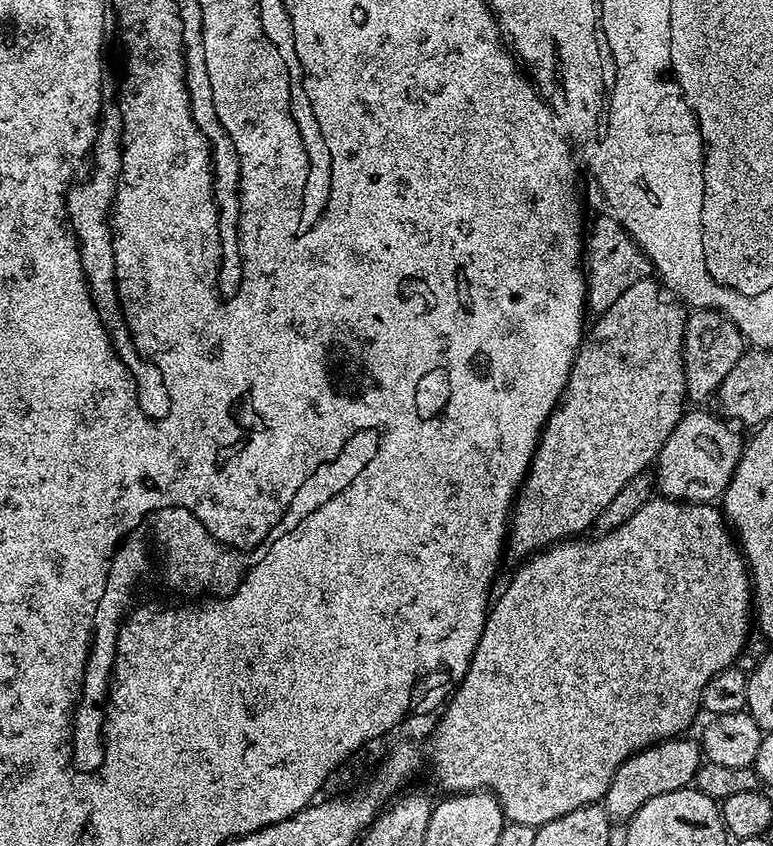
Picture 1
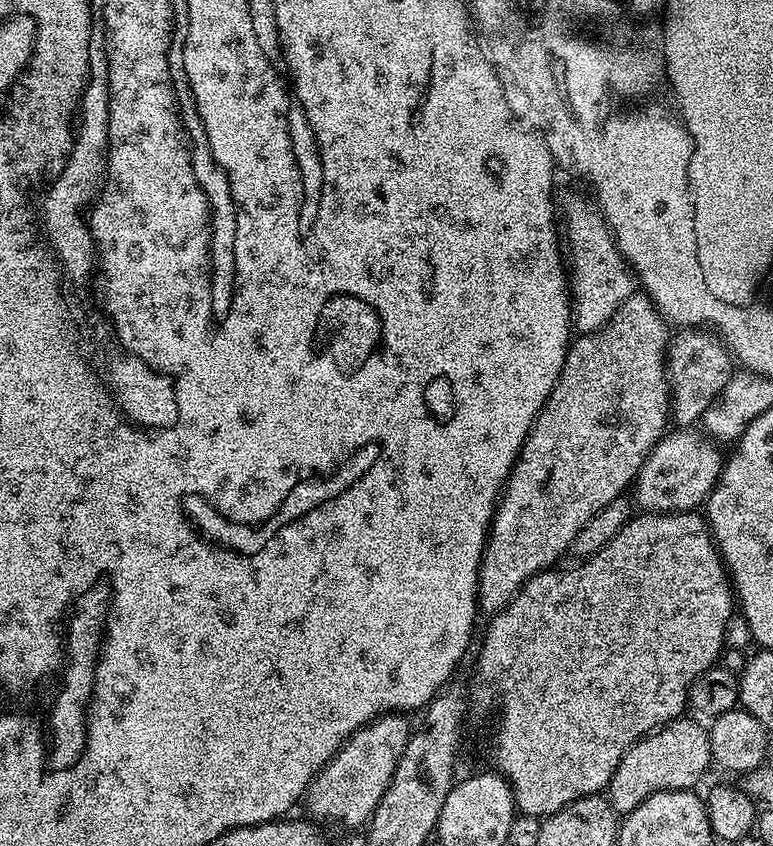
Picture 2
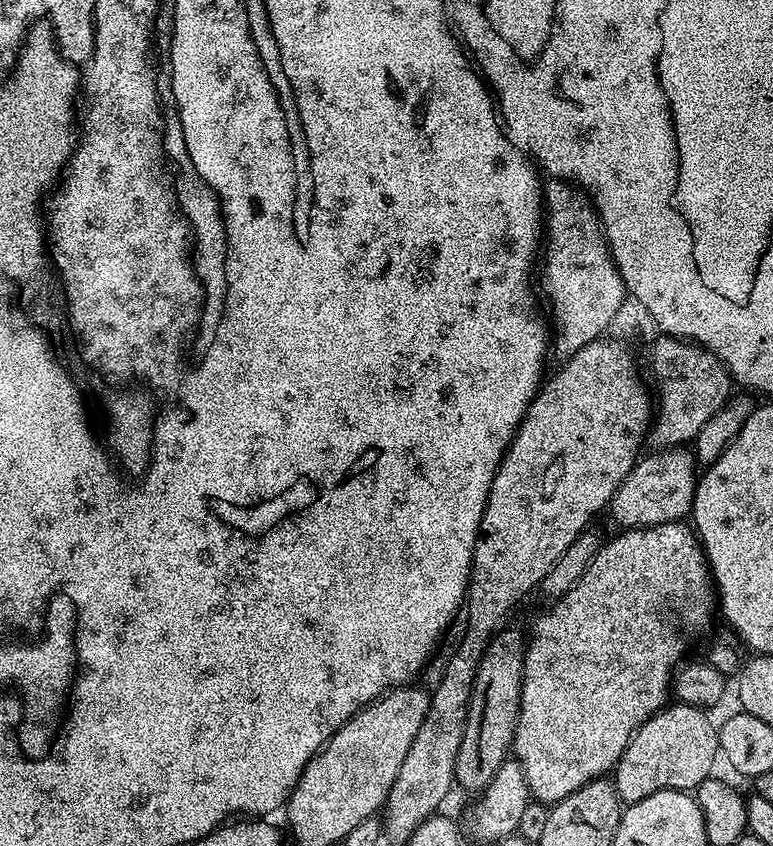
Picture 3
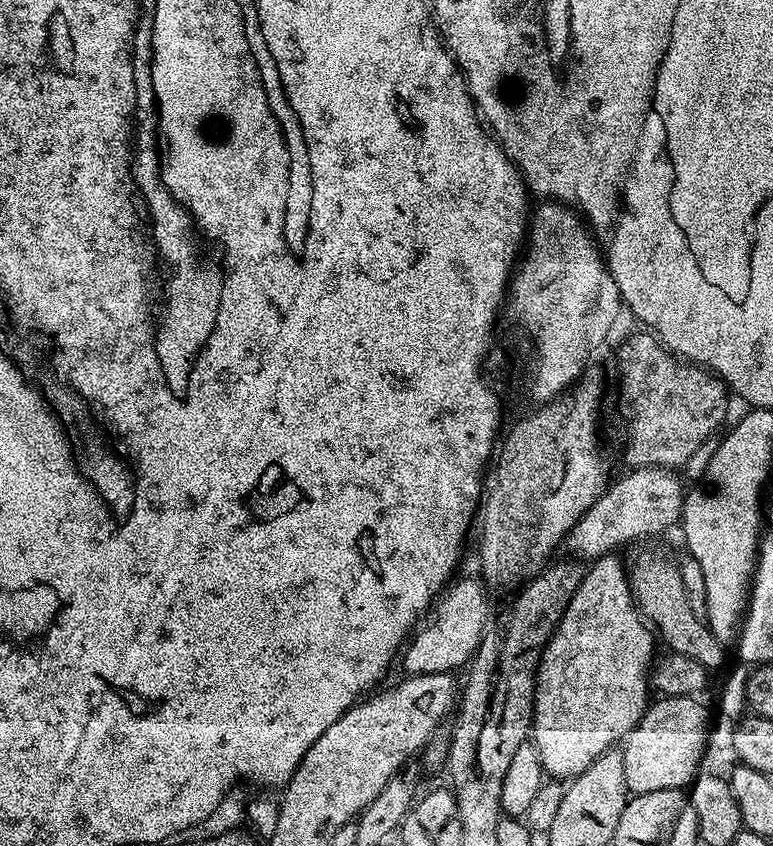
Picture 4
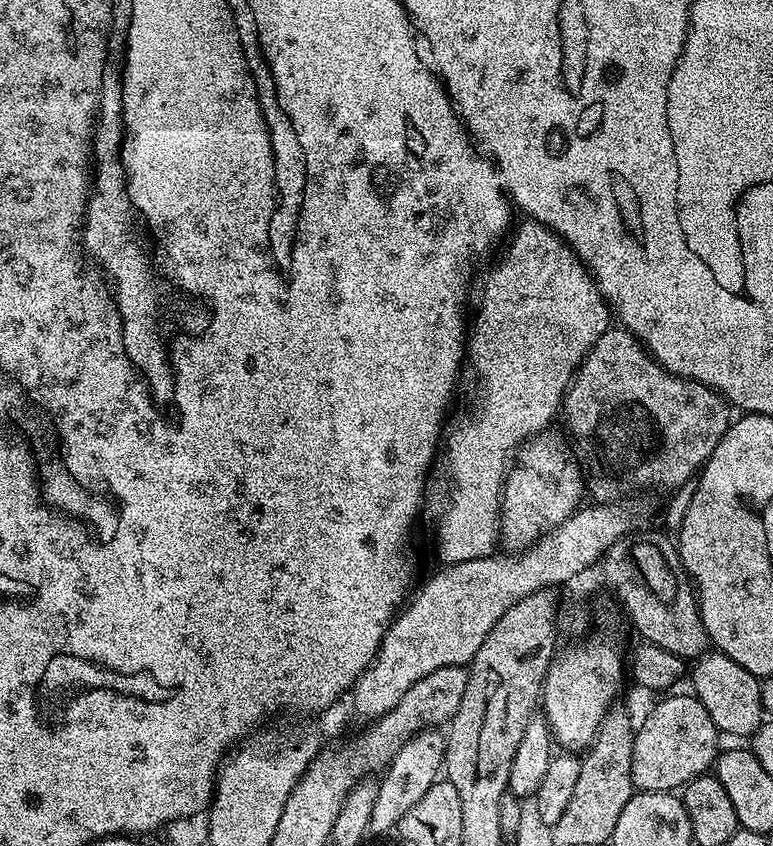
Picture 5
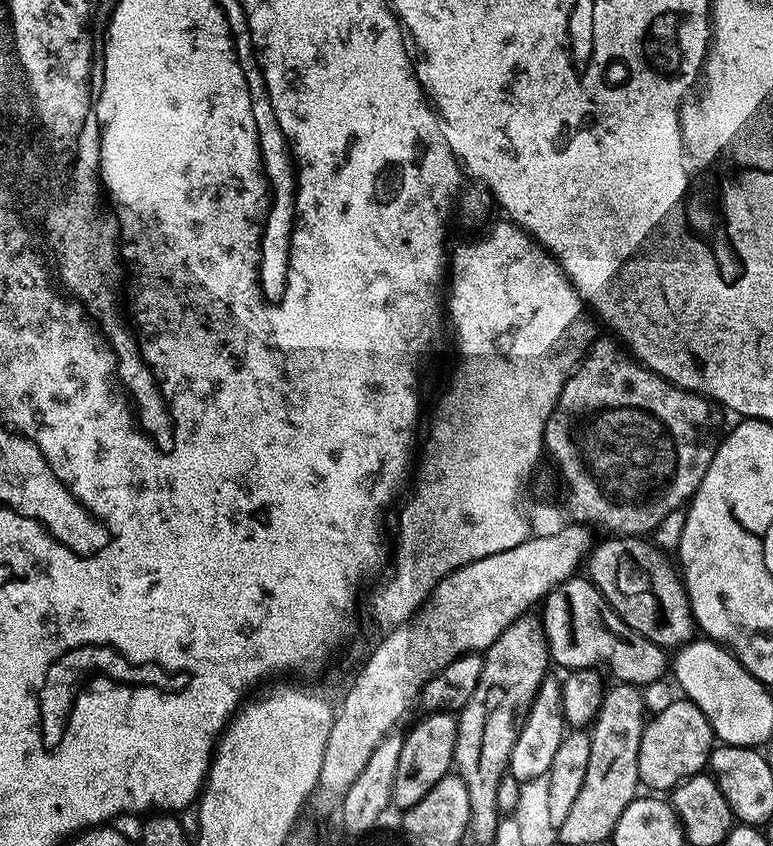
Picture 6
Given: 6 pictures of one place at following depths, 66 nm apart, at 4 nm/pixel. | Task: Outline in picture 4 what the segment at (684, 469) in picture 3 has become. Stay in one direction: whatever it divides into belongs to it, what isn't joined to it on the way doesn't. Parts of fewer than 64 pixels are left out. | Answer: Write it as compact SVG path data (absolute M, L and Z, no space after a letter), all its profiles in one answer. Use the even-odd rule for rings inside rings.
M632 468L621 480L613 479L609 483L608 489L598 498L598 502L594 502L594 506L590 506L590 510L586 510L586 514L582 514L580 521L568 533L566 548L569 548L574 555L588 560L587 562L595 562L601 556L607 556L620 550L616 548L630 543L631 540L644 542L647 541L644 540L647 536L656 536L659 532L674 527L675 524L677 527L684 515L686 487L684 488L683 482L676 476L679 475L670 468Z

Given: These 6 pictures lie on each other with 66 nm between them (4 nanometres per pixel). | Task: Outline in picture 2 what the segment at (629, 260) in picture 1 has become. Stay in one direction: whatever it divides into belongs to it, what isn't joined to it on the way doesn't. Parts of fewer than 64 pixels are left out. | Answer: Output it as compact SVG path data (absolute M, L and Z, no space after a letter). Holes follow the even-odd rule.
M564 188L555 193L554 199L562 217L562 236L566 241L566 264L570 269L570 291L572 293L572 318L577 333L597 332L603 324L608 324L614 313L631 298L638 288L638 277L616 247L608 221L604 219L599 203L591 195L583 196L572 188Z

